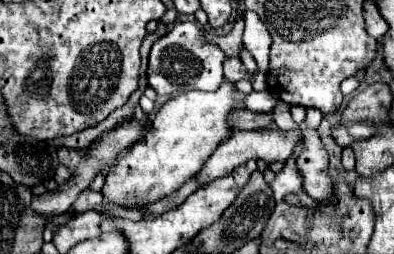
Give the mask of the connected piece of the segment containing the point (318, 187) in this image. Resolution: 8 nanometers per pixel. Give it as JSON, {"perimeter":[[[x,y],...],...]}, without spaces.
{"perimeter":[[[301,122],[299,128],[303,130],[305,142],[301,154],[295,158],[295,166],[303,176],[303,190],[317,202],[329,202],[333,182],[327,174],[327,164],[329,164],[327,150],[313,128],[309,128],[305,122]]]}

